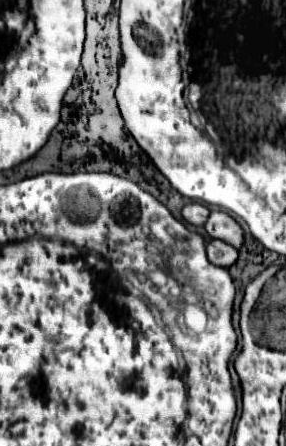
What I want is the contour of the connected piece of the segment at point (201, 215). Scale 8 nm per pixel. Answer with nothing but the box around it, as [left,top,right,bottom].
[182,202,210,226]

